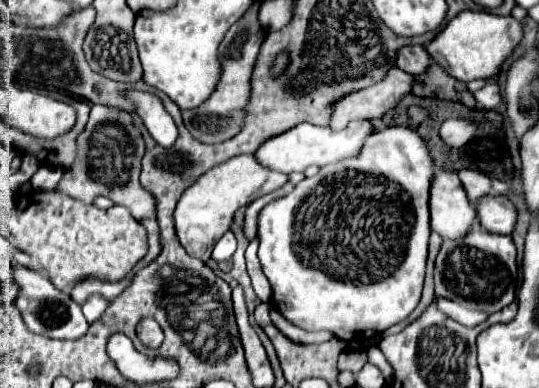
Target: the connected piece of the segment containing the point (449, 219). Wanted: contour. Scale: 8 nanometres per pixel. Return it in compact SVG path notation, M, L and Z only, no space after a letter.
M437 171L431 187L431 229L447 239L463 239L477 213L457 173Z

